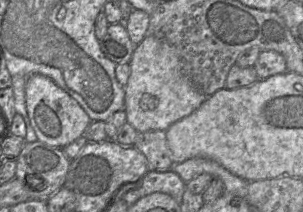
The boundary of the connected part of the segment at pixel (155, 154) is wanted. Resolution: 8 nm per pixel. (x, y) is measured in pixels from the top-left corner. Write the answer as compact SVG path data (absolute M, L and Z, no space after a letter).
M165 131L138 132L134 147L146 157L149 170L167 171L174 165L167 146Z

